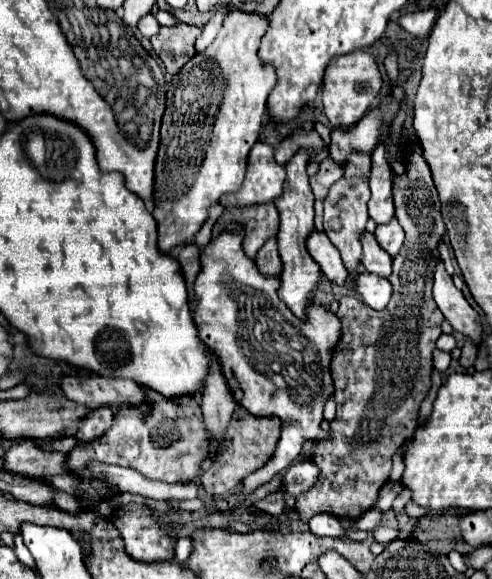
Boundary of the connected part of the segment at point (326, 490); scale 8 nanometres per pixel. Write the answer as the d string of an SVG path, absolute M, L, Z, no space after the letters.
M408 116L402 124L402 134L398 142L398 152L404 154L404 174L394 176L394 206L396 206L396 218L400 220L406 240L400 250L400 254L394 258L394 270L388 278L394 296L386 308L386 312L360 312L360 300L358 296L342 296L340 308L336 316L342 324L342 334L338 340L338 346L334 350L332 358L332 378L336 386L336 418L330 424L332 438L320 440L314 452L314 462L320 466L320 478L312 490L306 494L300 494L296 498L296 512L304 522L308 522L314 514L330 512L338 518L350 518L356 520L358 512L366 512L374 506L378 490L388 480L388 474L392 470L392 456L402 446L406 438L412 436L416 424L418 424L418 412L422 400L428 396L432 386L432 350L442 334L440 324L444 320L442 312L438 310L434 298L432 298L432 274L440 262L440 250L438 244L442 242L442 236L446 234L446 226L442 220L442 204L438 198L438 190L432 180L430 166L426 158L422 158L422 148L418 138L412 142L410 134L412 128L412 116Z

